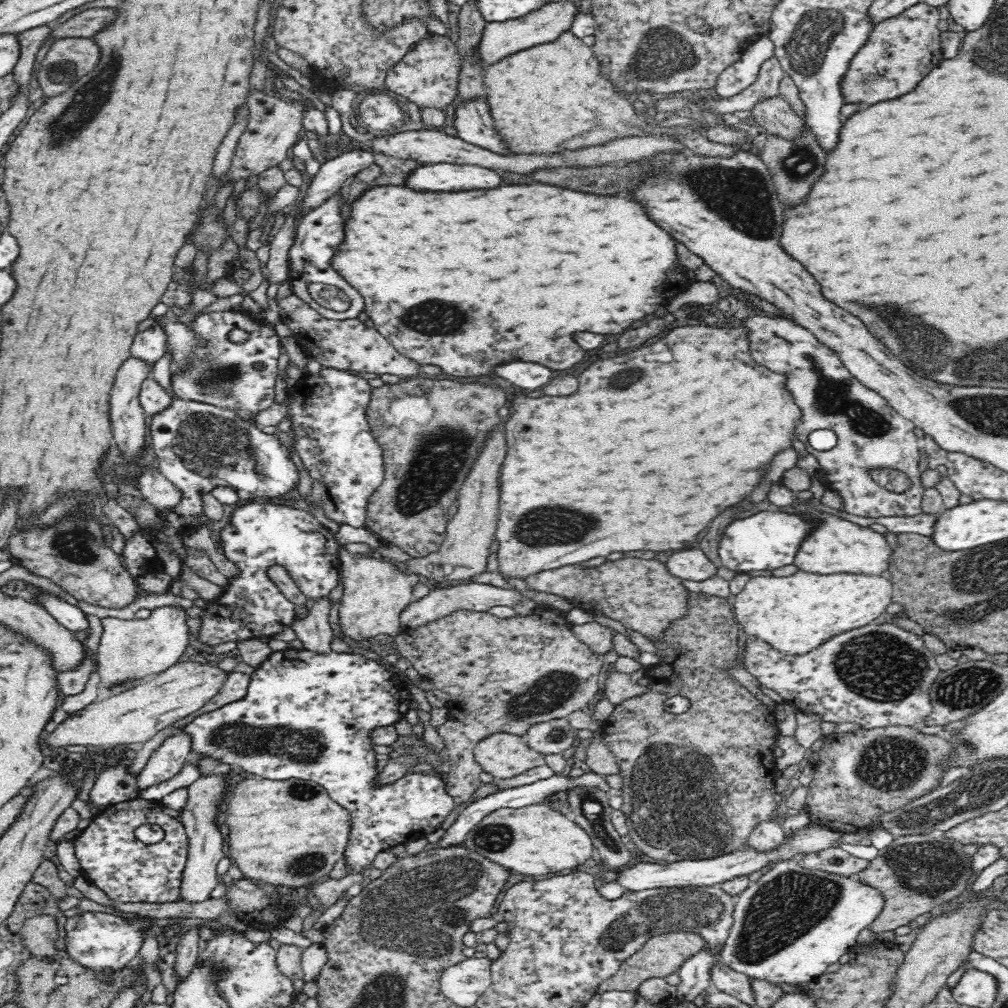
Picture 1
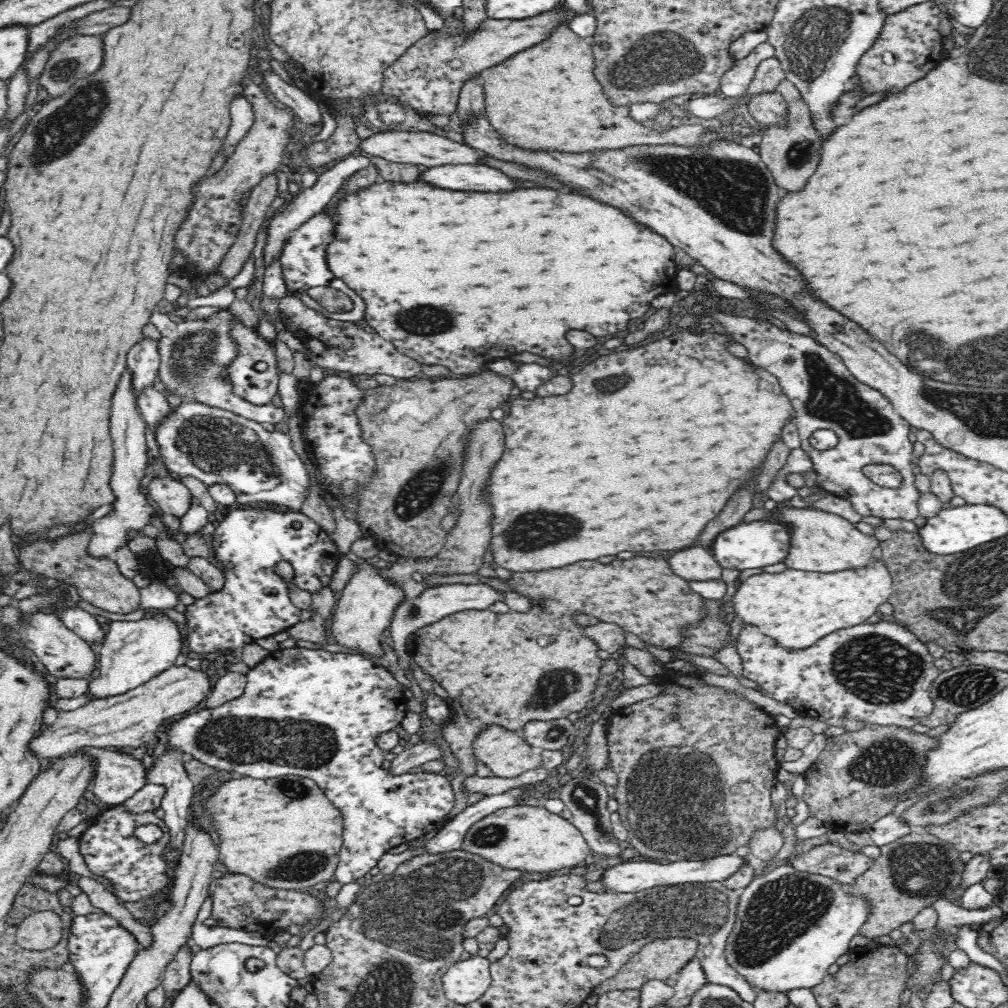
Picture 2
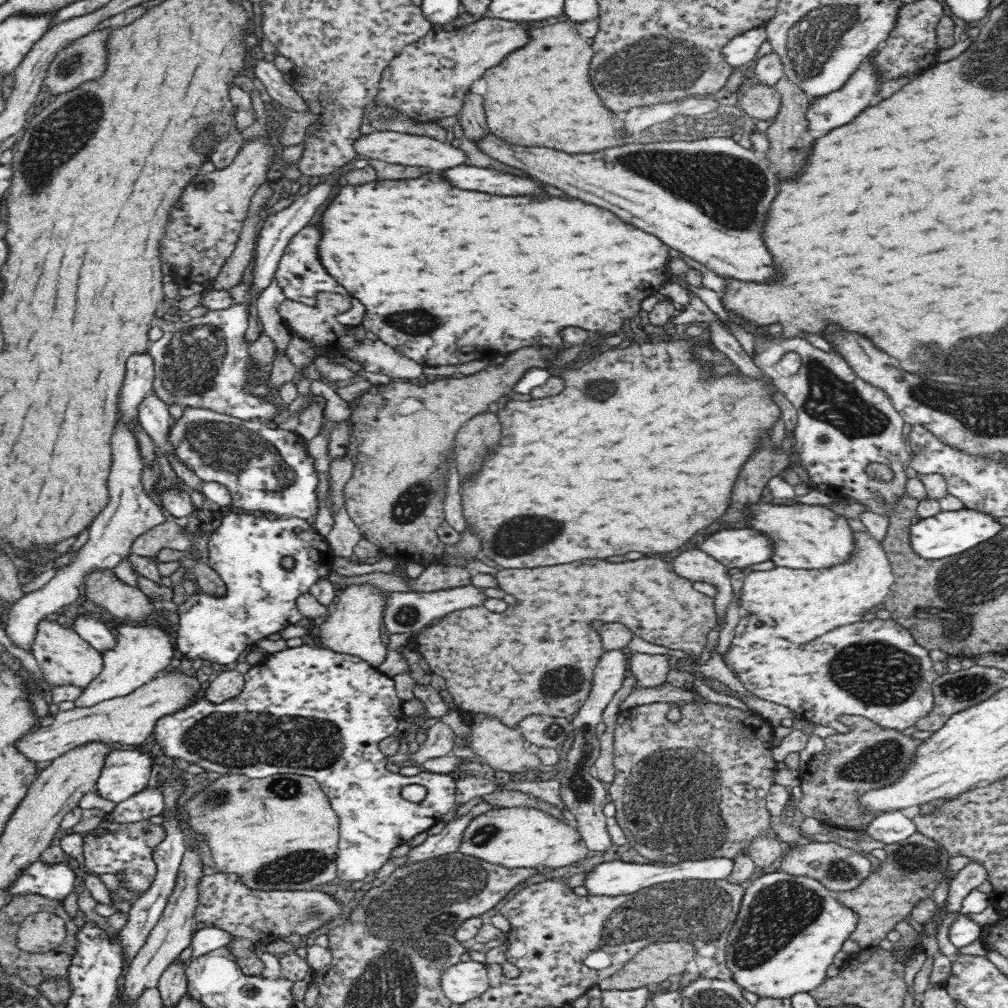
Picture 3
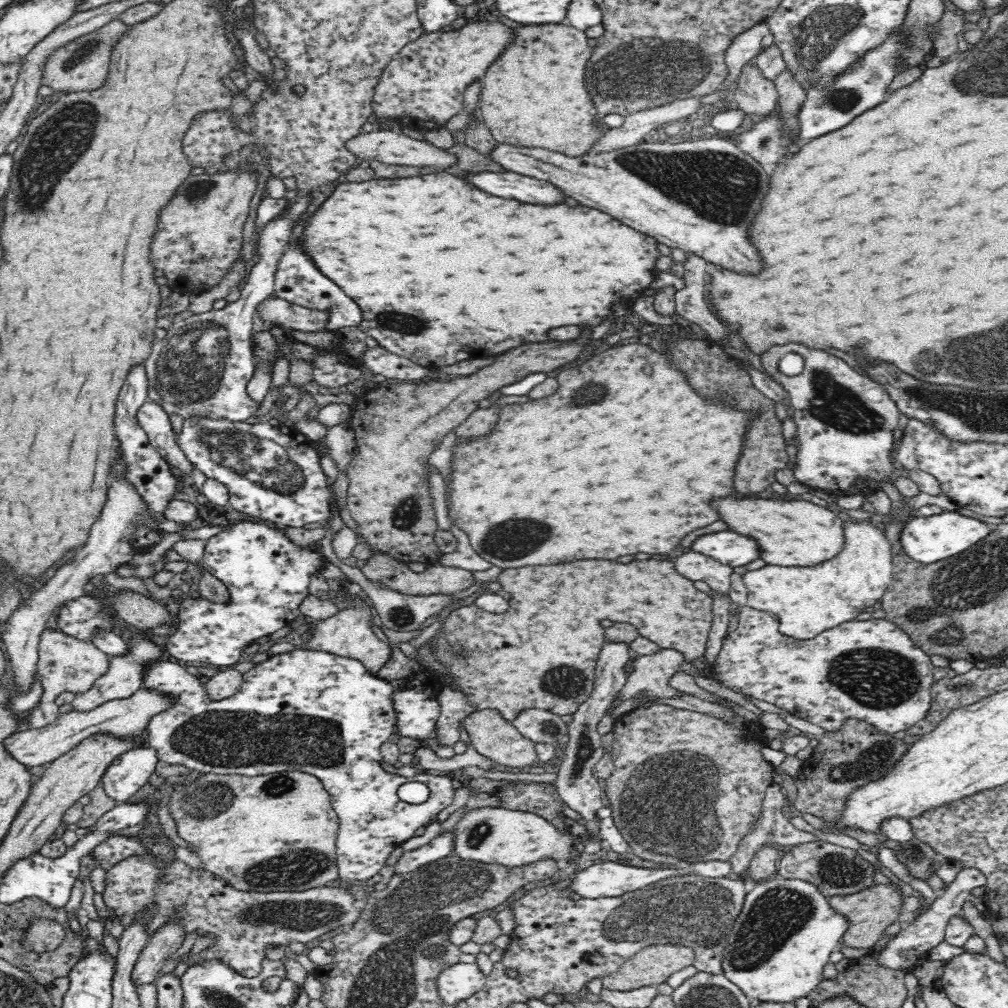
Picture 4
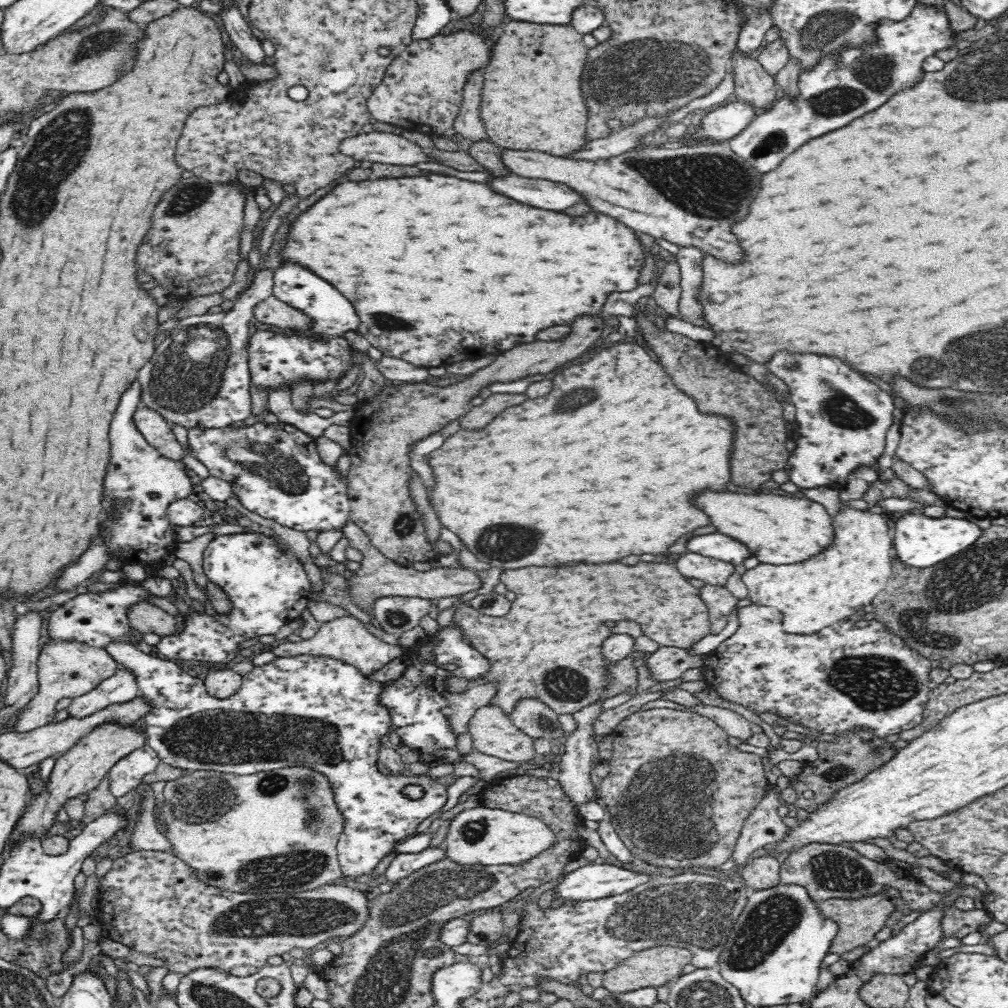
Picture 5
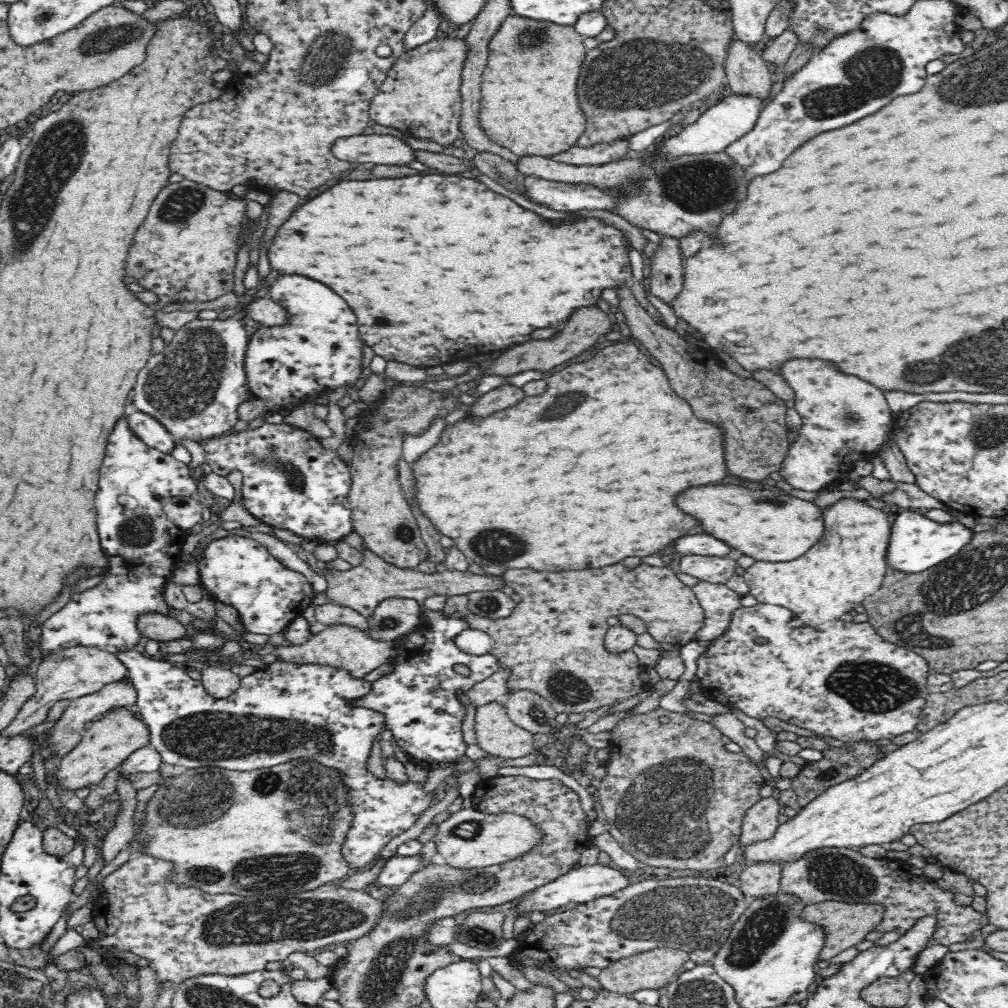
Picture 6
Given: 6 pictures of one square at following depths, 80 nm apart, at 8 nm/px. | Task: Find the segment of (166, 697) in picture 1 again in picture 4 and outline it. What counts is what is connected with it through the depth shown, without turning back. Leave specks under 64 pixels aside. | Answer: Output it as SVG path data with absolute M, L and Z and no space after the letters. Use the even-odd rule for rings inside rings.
M140 689L128 698L109 700L91 711L78 712L73 710L61 714L54 722L42 728L18 730L14 734L10 734L8 738L4 738L2 745L12 755L12 759L25 767L46 765L65 752L71 751L88 736L98 734L98 732L109 732L118 738L136 738L146 730L148 720L152 716L160 714L162 710L166 710L170 706L172 706L172 697L166 697L158 691Z

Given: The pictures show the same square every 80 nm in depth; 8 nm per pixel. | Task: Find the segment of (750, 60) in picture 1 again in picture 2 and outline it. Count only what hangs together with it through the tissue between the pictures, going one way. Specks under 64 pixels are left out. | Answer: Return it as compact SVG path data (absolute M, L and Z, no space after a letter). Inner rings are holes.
M768 42L756 46L748 58L735 62L734 67L722 76L718 94L726 98L744 96L759 64L773 57L775 57L775 49Z

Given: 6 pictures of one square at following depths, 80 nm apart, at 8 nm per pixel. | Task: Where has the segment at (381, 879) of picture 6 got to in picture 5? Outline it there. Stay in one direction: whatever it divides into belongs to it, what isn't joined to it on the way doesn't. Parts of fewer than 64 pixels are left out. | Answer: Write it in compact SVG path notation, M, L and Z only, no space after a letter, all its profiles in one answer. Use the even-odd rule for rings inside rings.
M443 846L440 848L427 848L413 853L397 853L397 855L390 862L390 865L384 872L386 882L393 884L402 879L405 879L409 874L414 871L420 870L429 864L438 862L440 858L444 858L446 853Z

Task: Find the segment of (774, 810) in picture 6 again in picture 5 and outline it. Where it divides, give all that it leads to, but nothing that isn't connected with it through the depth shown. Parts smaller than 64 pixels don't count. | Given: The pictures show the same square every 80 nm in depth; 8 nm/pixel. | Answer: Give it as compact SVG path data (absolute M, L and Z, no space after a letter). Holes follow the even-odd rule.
M775 789L750 810L735 844L733 859L736 865L745 864L754 850L786 836L788 826L782 822L778 813L782 803L779 791Z

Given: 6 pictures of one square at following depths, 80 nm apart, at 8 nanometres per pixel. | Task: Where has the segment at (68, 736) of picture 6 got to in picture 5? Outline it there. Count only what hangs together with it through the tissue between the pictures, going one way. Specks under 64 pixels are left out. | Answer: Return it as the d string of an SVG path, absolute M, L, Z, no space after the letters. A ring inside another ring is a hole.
M120 666L117 673L103 680L94 690L71 699L67 708L68 717L86 718L111 704L130 702L138 697L136 679L128 669Z

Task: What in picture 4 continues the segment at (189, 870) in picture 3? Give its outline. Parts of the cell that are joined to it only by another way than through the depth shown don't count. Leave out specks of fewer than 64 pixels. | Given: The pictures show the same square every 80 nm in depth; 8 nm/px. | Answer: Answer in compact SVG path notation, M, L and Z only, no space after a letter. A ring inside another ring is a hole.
M168 923L160 927L139 954L131 976L133 983L152 984L168 956L182 946L183 940L184 929L178 923Z

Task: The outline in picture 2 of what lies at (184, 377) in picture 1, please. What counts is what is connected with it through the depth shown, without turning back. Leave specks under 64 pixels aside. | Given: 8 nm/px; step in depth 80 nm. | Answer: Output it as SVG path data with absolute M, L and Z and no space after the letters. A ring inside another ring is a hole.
M242 323L233 326L231 330L233 341L237 344L237 357L227 366L229 378L233 384L233 391L242 398L248 400L252 404L262 404L268 406L272 402L272 398L276 396L277 386L279 382L278 373L276 373L276 360L274 359L273 345L266 343L257 331L250 331ZM258 362L265 362L267 368L263 371L256 369Z

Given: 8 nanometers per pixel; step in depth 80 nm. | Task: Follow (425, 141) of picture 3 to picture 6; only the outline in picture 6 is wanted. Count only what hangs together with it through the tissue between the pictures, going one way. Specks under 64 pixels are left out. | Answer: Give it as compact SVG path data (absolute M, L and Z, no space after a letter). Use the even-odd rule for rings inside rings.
M356 135L334 140L332 155L346 162L372 162L372 164L408 164L414 152L402 139L391 135Z

